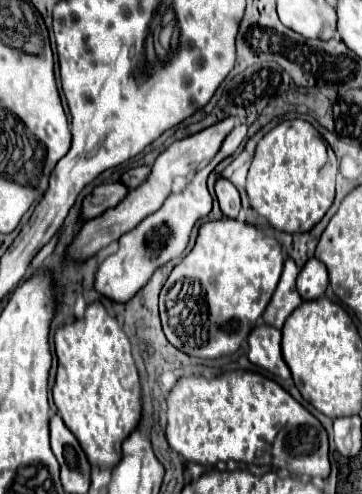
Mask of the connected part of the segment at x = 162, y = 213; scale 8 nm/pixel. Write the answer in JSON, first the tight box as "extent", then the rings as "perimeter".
{"extent":[95,124,247,302],"perimeter":[[[237,124],[229,134],[227,138],[223,140],[223,146],[219,148],[217,156],[201,170],[193,176],[191,184],[181,190],[179,194],[171,194],[165,204],[151,216],[147,216],[135,230],[123,234],[119,238],[119,250],[111,256],[107,256],[101,264],[99,264],[99,270],[97,270],[97,278],[95,278],[95,288],[115,300],[115,302],[127,302],[139,288],[143,288],[147,284],[147,280],[151,278],[151,274],[165,262],[173,260],[175,256],[181,256],[187,242],[189,242],[189,234],[195,226],[195,222],[203,216],[209,214],[211,210],[211,194],[207,190],[207,176],[211,174],[211,170],[227,156],[231,156],[239,144],[243,142],[247,134],[247,126],[245,124]]]}

